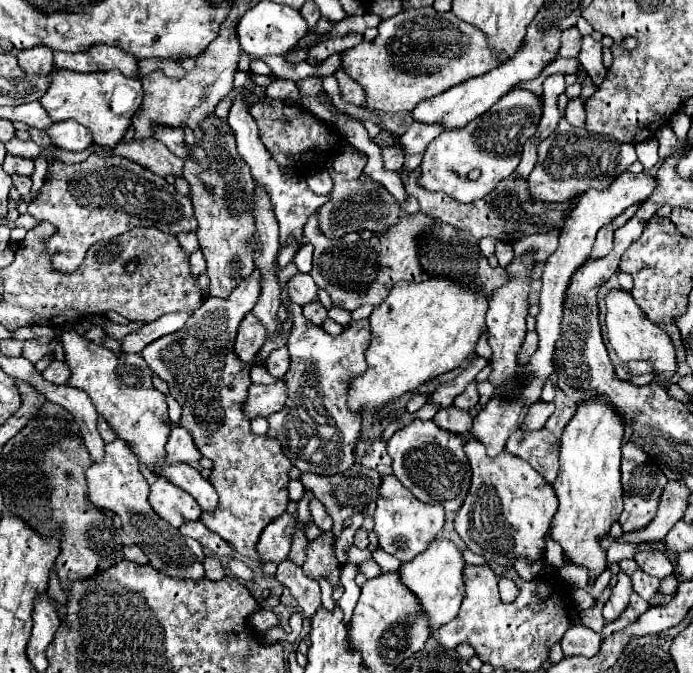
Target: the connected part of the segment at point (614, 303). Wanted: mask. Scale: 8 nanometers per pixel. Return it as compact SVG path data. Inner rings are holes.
M611 290L605 296L605 306L607 306L607 314L605 314L607 338L609 338L609 344L613 346L613 350L617 352L617 356L621 360L625 358L625 362L629 362L629 360L649 360L655 366L655 374L659 374L665 380L671 378L671 374L675 372L675 364L677 364L671 338L667 336L667 332L663 328L653 324L647 318L647 314L643 314L643 310L639 310L631 292Z

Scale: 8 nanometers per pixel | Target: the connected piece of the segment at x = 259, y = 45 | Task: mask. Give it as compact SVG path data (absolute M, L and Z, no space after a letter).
M259 2L257 6L249 8L243 18L237 24L237 40L243 52L253 54L253 56L269 56L269 54L279 54L283 56L287 50L291 50L307 32L307 24L301 18L299 10L289 8L285 4L275 4L275 2Z

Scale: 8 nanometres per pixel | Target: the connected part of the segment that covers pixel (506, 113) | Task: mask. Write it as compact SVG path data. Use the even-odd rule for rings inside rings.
M527 90L507 92L489 112L471 120L465 128L445 132L431 142L423 154L419 186L429 192L445 192L457 202L475 202L489 194L495 184L507 178L519 164L523 144L537 130L541 118L541 98ZM477 168L481 176L469 180L467 174Z

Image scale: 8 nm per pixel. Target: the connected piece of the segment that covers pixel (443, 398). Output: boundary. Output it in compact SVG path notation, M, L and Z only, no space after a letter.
M475 358L469 362L469 366L453 380L441 384L435 388L435 392L429 394L427 402L433 404L433 406L439 406L439 408L447 408L453 404L453 400L469 386L469 382L475 380L475 376L487 366L487 360L485 358Z

